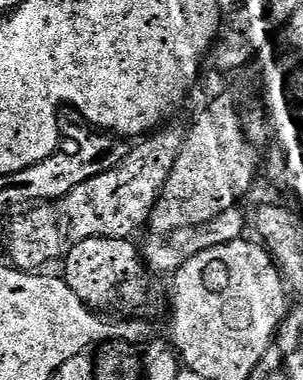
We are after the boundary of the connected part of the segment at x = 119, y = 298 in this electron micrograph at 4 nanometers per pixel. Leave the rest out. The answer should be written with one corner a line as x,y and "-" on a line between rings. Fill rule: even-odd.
86,238
80,242
70,243
62,259
64,262
61,277
92,312
139,312
142,306
150,304
153,278
147,266
144,265
140,249
133,243
131,238

